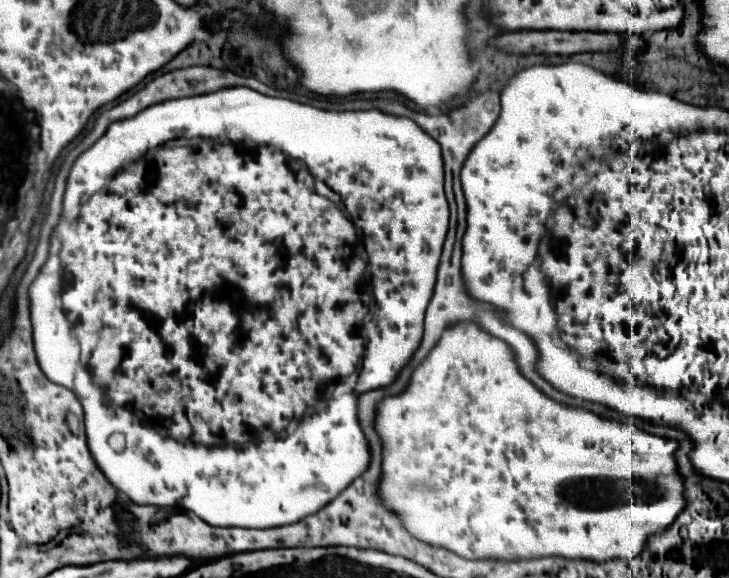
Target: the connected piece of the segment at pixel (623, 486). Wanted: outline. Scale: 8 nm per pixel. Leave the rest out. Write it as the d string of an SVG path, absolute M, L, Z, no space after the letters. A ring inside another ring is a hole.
M459 324L445 330L439 344L421 362L421 366L415 368L407 390L399 396L385 398L377 408L377 434L383 442L383 480L379 482L379 492L381 492L379 496L385 506L393 508L401 516L405 528L415 538L433 546L449 548L455 554L469 560L477 560L477 558L517 560L517 558L537 558L537 556L563 556L563 558L583 558L583 560L611 560L611 558L631 560L643 550L651 534L663 530L677 518L677 514L685 508L685 500L681 494L683 482L681 482L681 476L677 474L677 466L673 460L677 442L667 442L667 440L663 442L663 438L645 434L637 430L635 426L621 424L621 428L623 426L625 426L625 432L633 432L633 436L637 436L637 450L625 448L625 442L623 442L623 448L621 450L615 448L617 454L613 454L611 444L605 444L603 418L587 410L565 408L561 404L551 402L530 381L525 380L520 372L517 374L511 346L481 332L475 324ZM641 490L647 490L647 496L661 496L661 504L659 502L655 504L655 500L651 502Z

